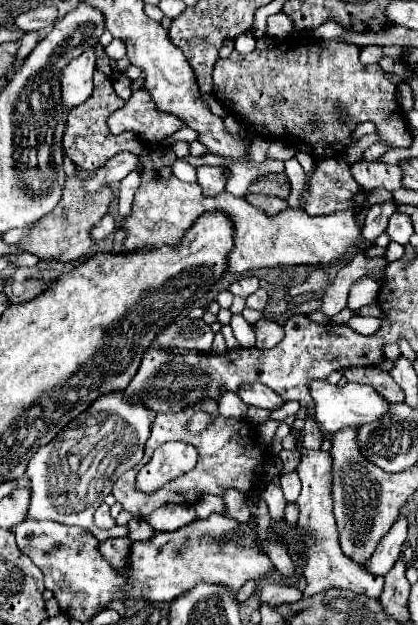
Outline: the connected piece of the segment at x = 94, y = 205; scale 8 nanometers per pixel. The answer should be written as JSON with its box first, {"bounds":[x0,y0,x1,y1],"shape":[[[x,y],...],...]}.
{"bounds":[19,171,113,263],"shape":[[[75,171],[73,177],[65,179],[67,185],[63,189],[61,201],[57,203],[57,207],[49,215],[43,217],[43,221],[37,221],[29,229],[27,237],[19,243],[21,247],[25,247],[29,253],[37,255],[43,261],[63,261],[63,263],[69,263],[69,261],[77,261],[77,259],[83,259],[83,257],[89,255],[91,245],[93,245],[89,229],[103,219],[103,215],[107,213],[109,203],[113,199],[113,193],[111,193],[109,187],[101,189],[101,193],[95,193],[93,197],[85,197],[85,193],[81,191],[81,181],[85,181],[85,177],[89,177],[89,175],[91,173]]]}

